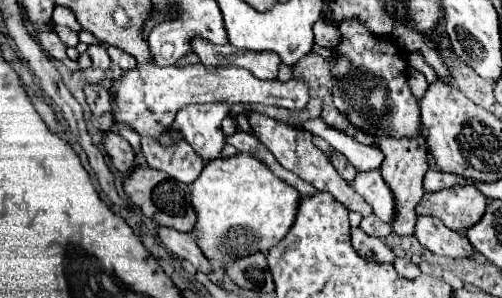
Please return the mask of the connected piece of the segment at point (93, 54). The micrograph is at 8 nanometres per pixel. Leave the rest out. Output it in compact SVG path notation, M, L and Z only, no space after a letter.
M88 45L88 55L90 55L94 67L100 67L100 69L110 67L110 57L108 57L108 51L104 45Z

